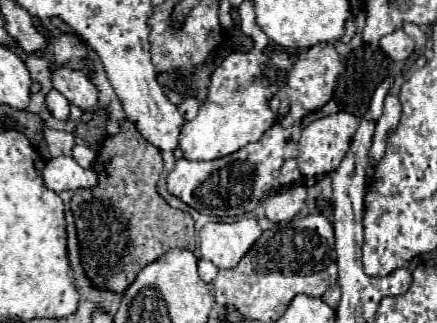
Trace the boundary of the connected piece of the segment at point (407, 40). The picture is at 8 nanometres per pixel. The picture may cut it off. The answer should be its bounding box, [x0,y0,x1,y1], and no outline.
[380,30,414,62]

